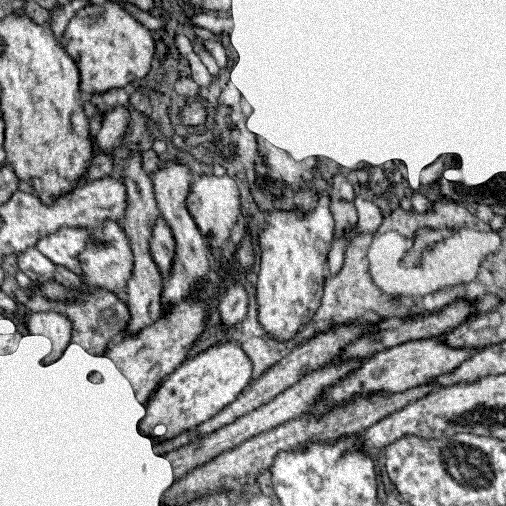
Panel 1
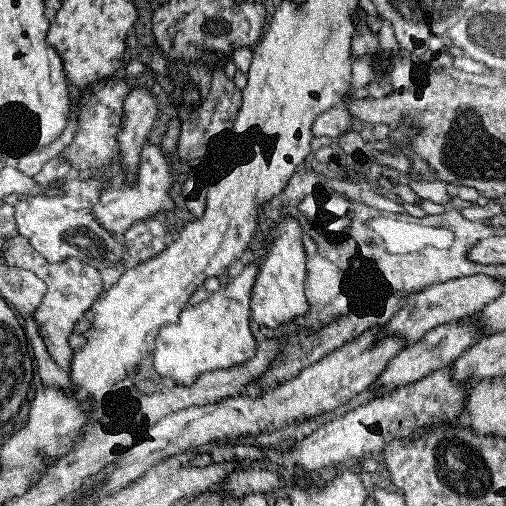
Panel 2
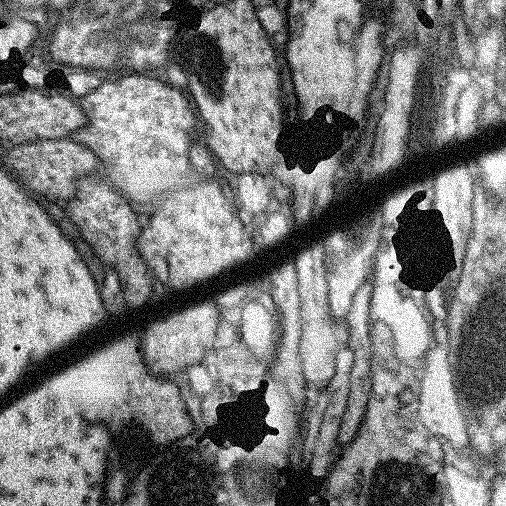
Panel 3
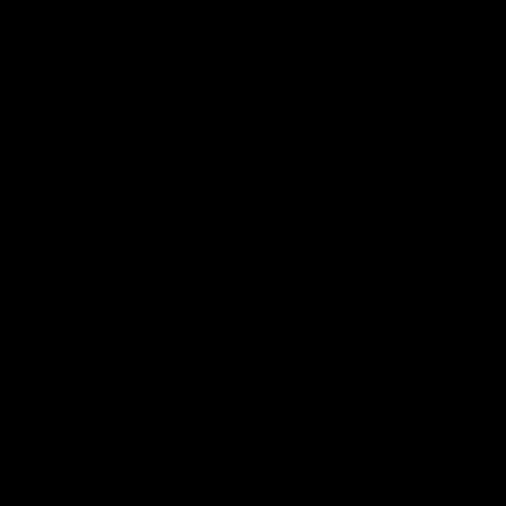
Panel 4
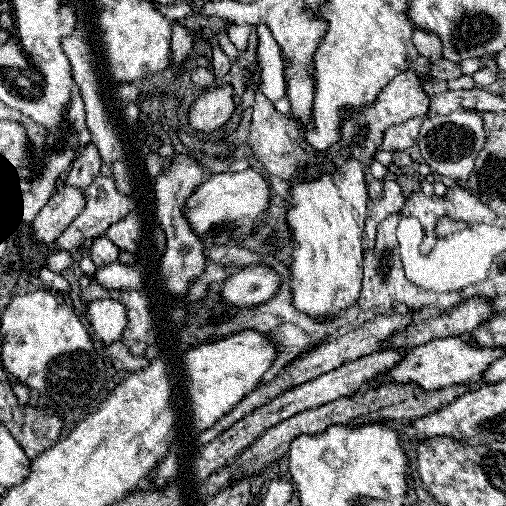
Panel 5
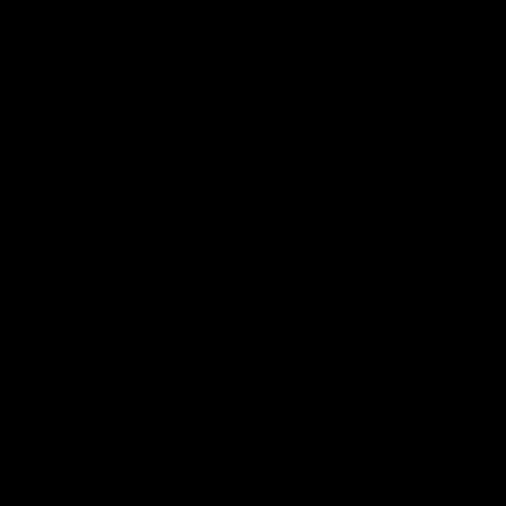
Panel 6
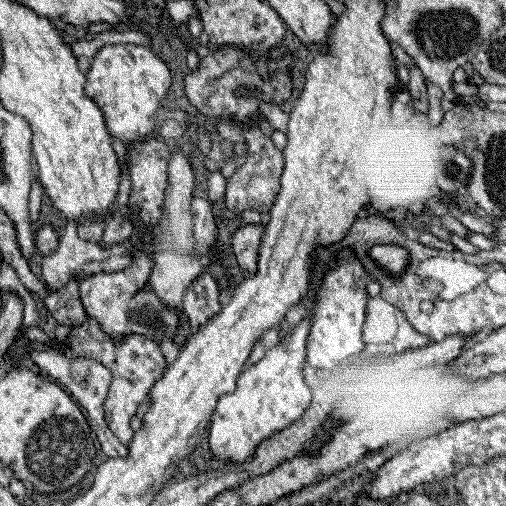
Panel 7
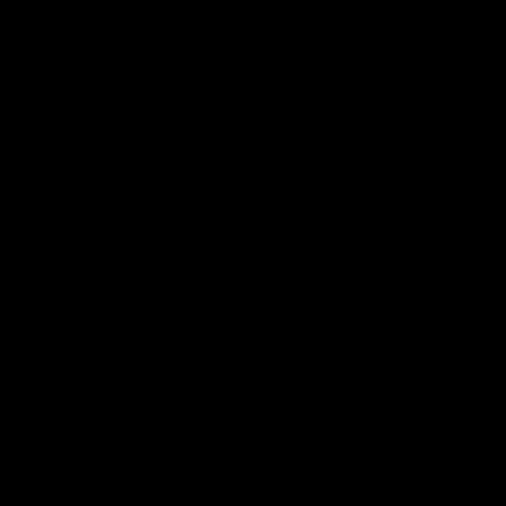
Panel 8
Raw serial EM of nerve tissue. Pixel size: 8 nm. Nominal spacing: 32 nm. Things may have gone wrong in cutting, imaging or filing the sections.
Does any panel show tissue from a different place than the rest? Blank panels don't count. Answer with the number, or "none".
3

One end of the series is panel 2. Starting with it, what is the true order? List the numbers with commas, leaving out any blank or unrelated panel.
2, 7, 1, 5

